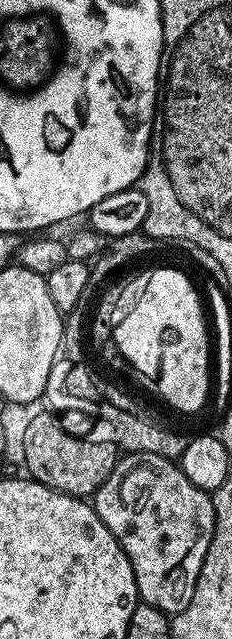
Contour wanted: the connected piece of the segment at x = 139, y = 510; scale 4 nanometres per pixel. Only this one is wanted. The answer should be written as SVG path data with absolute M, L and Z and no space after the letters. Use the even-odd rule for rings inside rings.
M124 453L101 488L95 491L93 505L99 519L107 525L120 548L127 553L140 599L166 614L176 614L187 608L215 530L211 494L197 488L172 459L152 454Z

